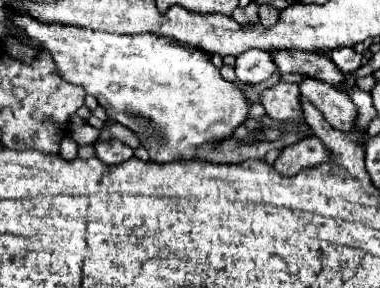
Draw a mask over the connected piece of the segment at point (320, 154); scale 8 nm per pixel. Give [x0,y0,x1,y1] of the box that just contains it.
[274,136,328,176]

